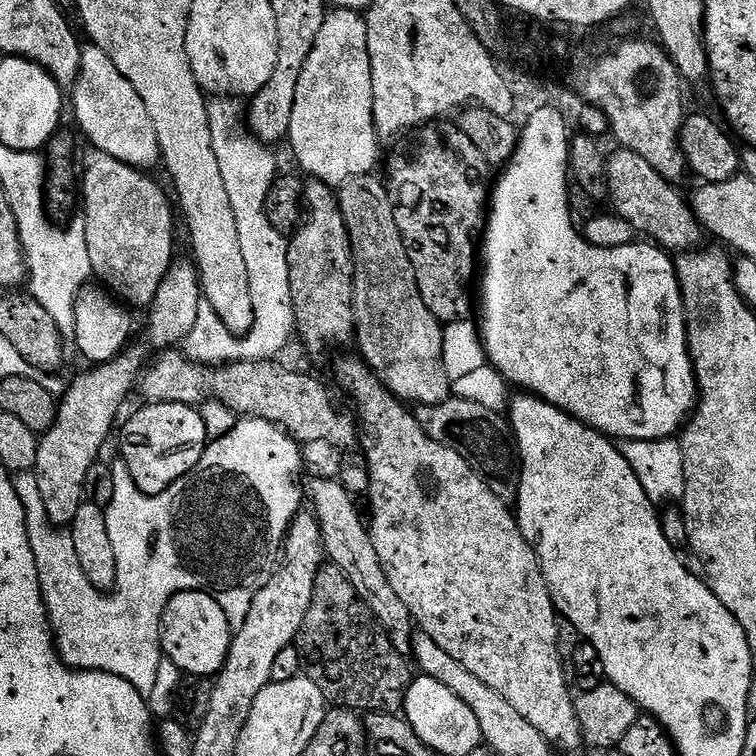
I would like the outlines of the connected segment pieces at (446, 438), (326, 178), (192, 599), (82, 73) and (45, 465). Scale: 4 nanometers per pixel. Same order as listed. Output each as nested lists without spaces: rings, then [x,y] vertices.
[[[450,398],[441,404],[419,405],[414,415],[434,442],[454,450],[454,454],[462,454],[464,461],[484,479],[494,494],[498,494],[500,500],[515,501],[518,487],[516,437],[512,435],[511,423],[501,413],[486,410],[486,406],[478,406],[478,402]]]
[[[337,8],[335,10],[329,11],[327,15],[324,17],[324,21],[322,22],[322,30],[318,30],[318,38],[314,38],[314,50],[310,50],[310,58],[306,58],[306,66],[302,66],[302,74],[298,78],[298,94],[294,94],[294,114],[290,114],[290,130],[288,131],[286,137],[287,143],[292,143],[292,152],[296,155],[296,160],[300,163],[299,171],[301,173],[309,172],[307,175],[311,177],[313,180],[321,180],[324,184],[330,184],[333,186],[339,186],[345,184],[347,180],[352,180],[355,176],[367,176],[369,173],[373,171],[372,168],[376,164],[376,158],[380,154],[380,148],[376,145],[378,143],[378,135],[376,133],[375,122],[374,122],[374,86],[370,82],[370,46],[368,45],[368,22],[367,19],[361,13],[358,12],[347,12],[346,10],[342,10],[341,8]]]
[[[178,592],[164,608],[160,629],[163,655],[188,676],[215,677],[222,670],[232,645],[234,624],[228,619],[229,613],[224,612],[210,594]]]
[[[93,44],[81,47],[79,74],[70,90],[70,106],[74,108],[74,116],[81,132],[90,140],[90,145],[95,151],[110,154],[120,162],[130,165],[132,168],[150,170],[155,163],[161,161],[158,136],[154,131],[154,124],[143,105],[138,90],[130,85],[121,74],[121,71],[111,62],[110,56],[104,50]]]
[[[135,346],[84,372],[76,381],[67,385],[67,391],[59,397],[56,421],[50,430],[39,437],[35,474],[38,491],[42,494],[47,518],[56,528],[70,526],[74,515],[85,503],[86,473],[101,459],[100,451],[108,435],[117,427],[116,411],[124,399],[137,387],[146,367],[146,359]]]

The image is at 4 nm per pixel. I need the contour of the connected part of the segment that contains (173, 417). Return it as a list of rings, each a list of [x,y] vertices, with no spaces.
[[[145,403],[119,429],[119,459],[130,470],[138,490],[148,496],[160,496],[178,478],[185,476],[202,458],[210,443],[199,407],[191,404]]]

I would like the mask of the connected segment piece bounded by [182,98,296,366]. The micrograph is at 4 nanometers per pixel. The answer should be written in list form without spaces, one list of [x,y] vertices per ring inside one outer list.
[[[236,98],[213,99],[208,105],[208,121],[214,154],[238,228],[238,246],[242,246],[242,258],[246,260],[256,321],[247,336],[241,338],[222,326],[207,302],[201,303],[196,325],[182,341],[182,351],[205,366],[236,364],[239,360],[276,360],[288,339],[293,339],[296,322],[290,298],[288,240],[270,226],[270,218],[264,213],[266,194],[278,175],[276,156],[272,153],[275,151],[246,130],[246,116],[240,104]]]

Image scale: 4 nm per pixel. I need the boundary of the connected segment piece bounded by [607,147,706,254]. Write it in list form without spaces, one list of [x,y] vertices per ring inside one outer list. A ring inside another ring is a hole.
[[[617,147],[616,153],[607,157],[608,195],[611,203],[616,203],[615,215],[630,222],[633,233],[642,235],[651,243],[672,254],[683,254],[701,247],[706,233],[696,221],[691,203],[680,197],[680,192],[673,181],[662,178],[642,154],[634,154],[628,148]]]

